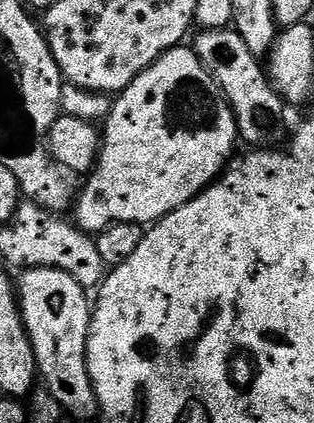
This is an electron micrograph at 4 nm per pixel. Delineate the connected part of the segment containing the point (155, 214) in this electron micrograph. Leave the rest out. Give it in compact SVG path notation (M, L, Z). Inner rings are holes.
M180 44L174 46L169 52L165 52L148 70L141 72L141 76L137 76L137 80L133 80L133 84L129 84L129 88L125 88L114 99L111 115L106 118L105 125L101 130L99 161L95 163L95 169L84 181L88 182L84 184L83 191L80 194L78 191L77 201L73 206L73 215L75 214L73 218L80 230L87 231L90 235L95 236L105 227L112 226L114 222L157 223L169 212L181 208L189 200L196 198L202 190L212 185L215 179L226 171L232 161L233 155L236 153L236 151L234 152L235 141L240 141L241 138L241 126L237 121L237 115L231 111L231 105L227 103L227 97L223 95L223 89L216 82L215 77L207 71L205 64L195 55L194 49L187 47L186 50L185 47L186 45Z

